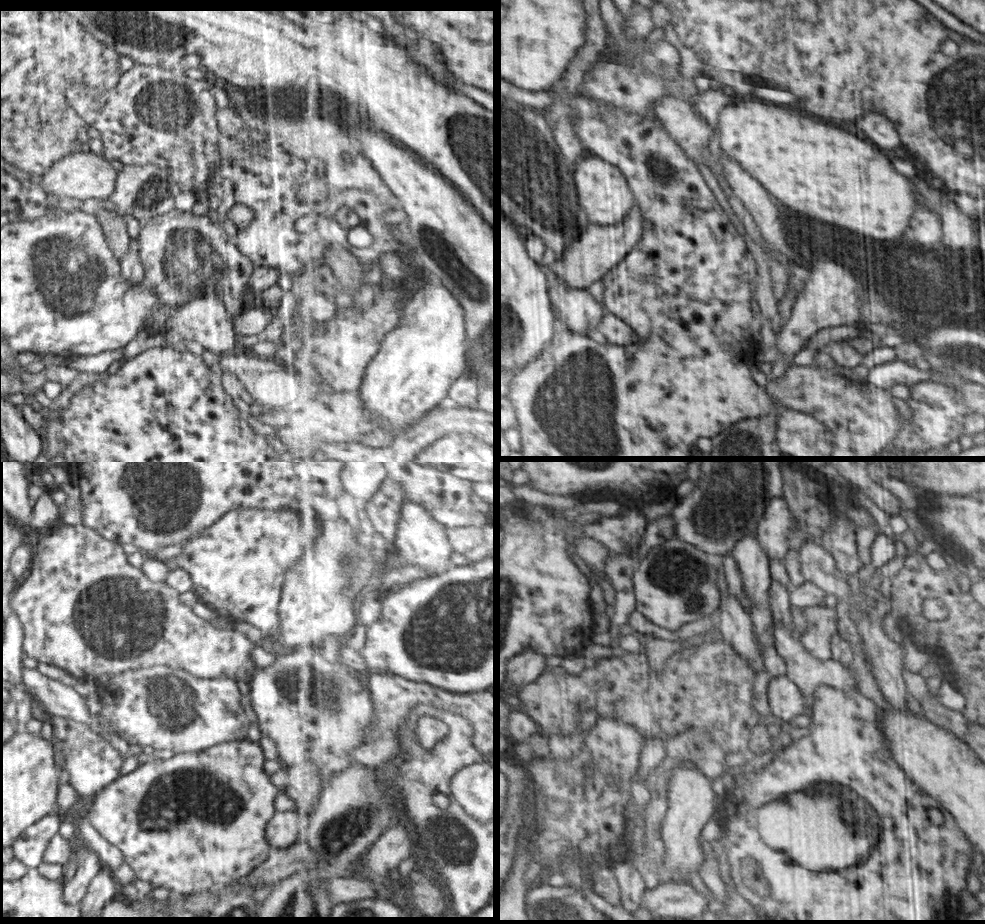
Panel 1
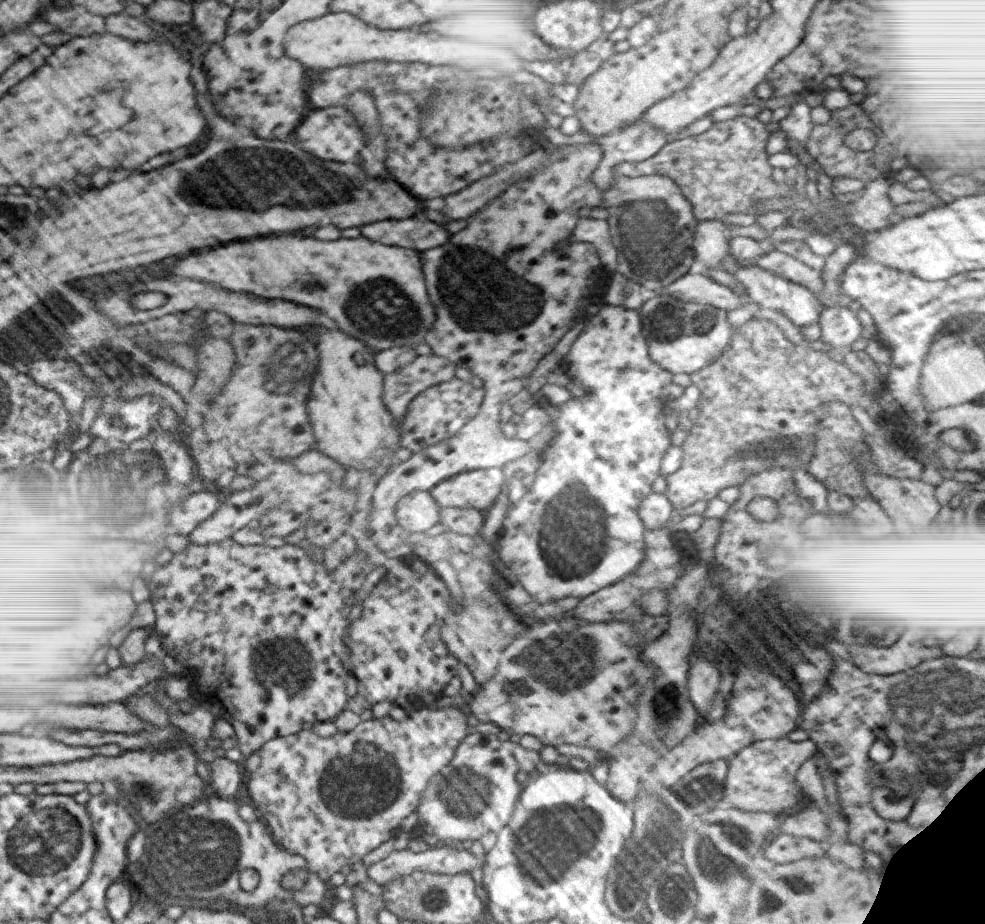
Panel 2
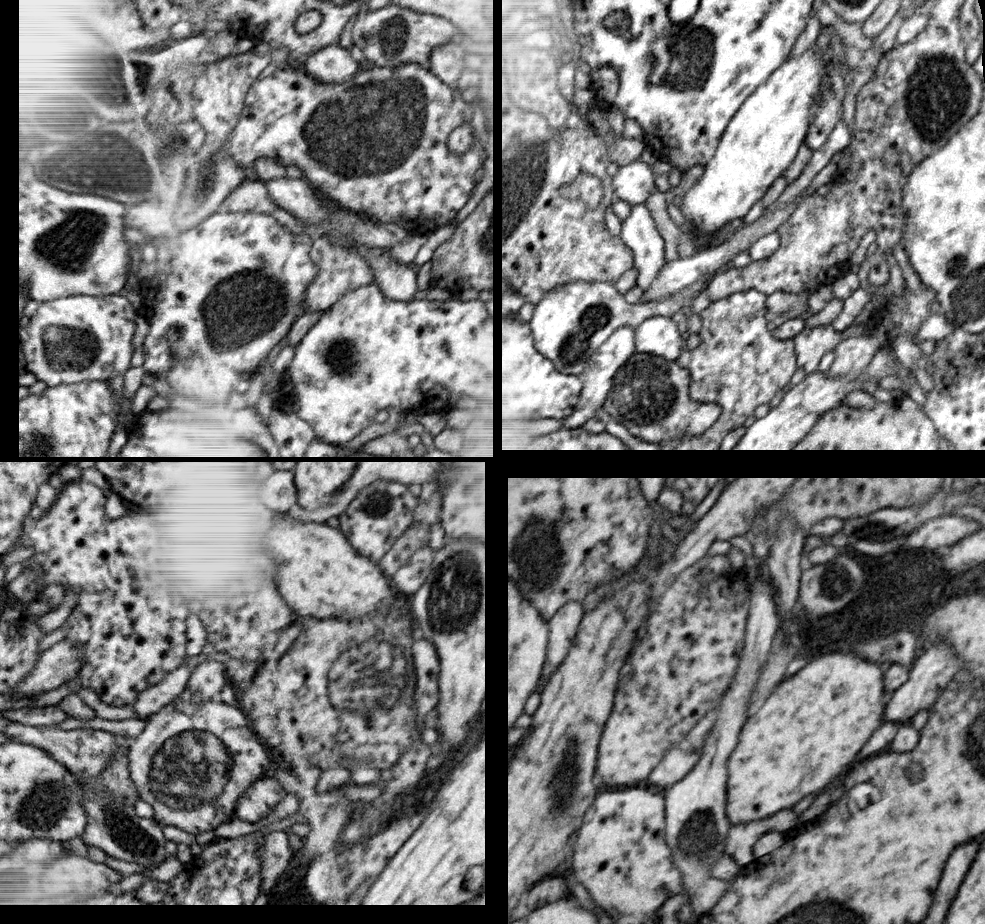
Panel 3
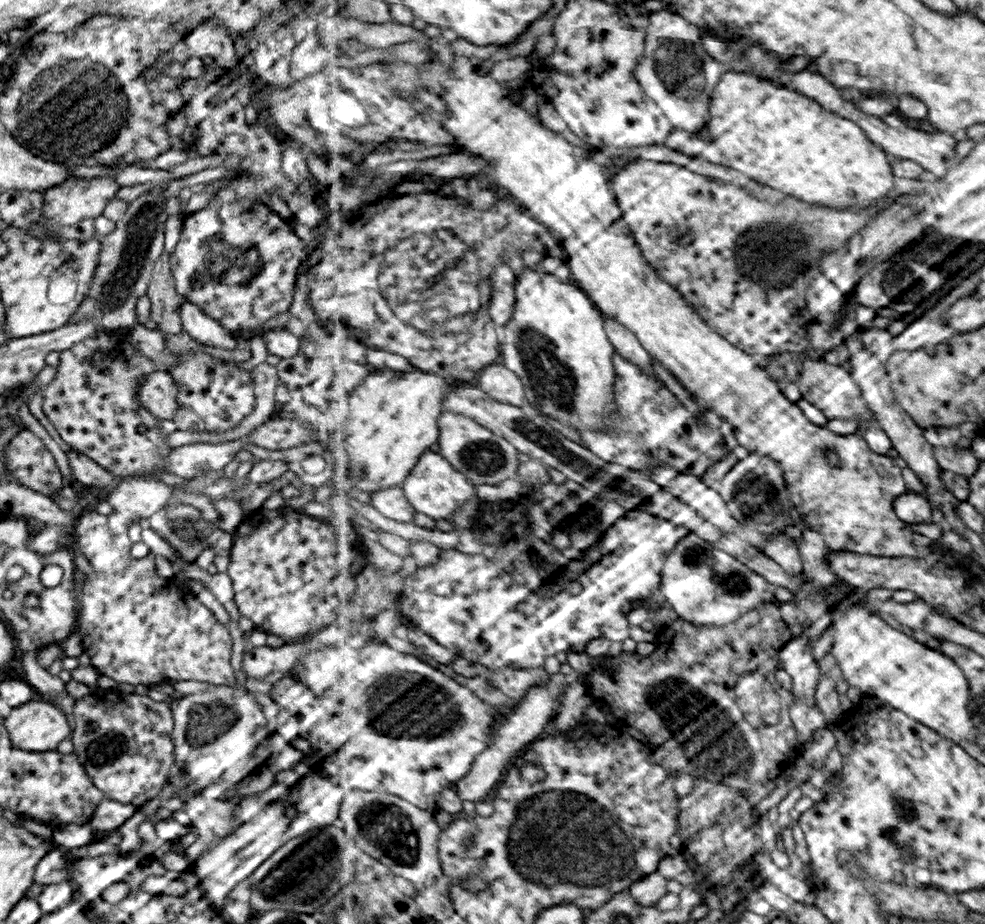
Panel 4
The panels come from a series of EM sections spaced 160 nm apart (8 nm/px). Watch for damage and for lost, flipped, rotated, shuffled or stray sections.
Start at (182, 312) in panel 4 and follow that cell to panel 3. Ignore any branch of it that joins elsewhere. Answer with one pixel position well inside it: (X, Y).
(150, 700)

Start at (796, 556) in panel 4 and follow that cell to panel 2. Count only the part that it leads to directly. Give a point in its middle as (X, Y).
(712, 245)

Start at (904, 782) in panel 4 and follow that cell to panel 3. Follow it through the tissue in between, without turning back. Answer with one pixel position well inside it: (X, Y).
(755, 3)

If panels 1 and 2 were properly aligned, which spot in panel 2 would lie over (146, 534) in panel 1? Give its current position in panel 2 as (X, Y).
(309, 705)

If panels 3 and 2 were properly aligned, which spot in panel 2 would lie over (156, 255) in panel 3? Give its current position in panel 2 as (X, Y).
(588, 757)

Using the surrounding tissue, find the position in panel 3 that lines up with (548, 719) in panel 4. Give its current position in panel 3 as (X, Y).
(386, 244)

